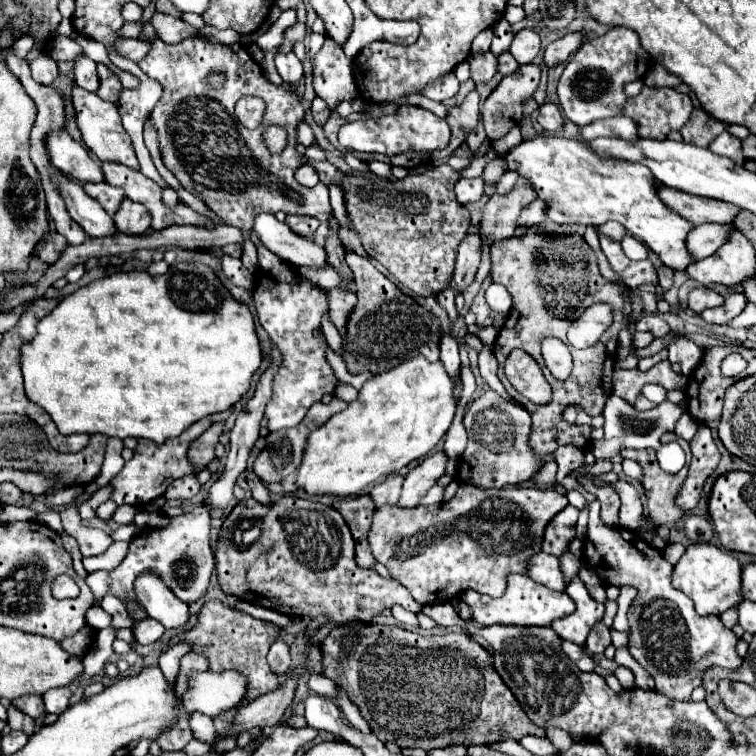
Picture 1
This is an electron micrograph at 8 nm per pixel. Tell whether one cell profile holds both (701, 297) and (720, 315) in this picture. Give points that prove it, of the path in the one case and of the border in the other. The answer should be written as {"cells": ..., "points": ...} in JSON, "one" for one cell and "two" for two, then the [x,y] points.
{"cells":"two","points":[[710,309],[721,306],[724,303],[723,297]]}

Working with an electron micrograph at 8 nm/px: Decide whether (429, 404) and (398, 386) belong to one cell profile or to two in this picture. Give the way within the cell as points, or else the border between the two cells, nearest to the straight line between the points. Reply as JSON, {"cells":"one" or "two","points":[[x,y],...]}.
{"cells":"one","points":[[414,394]]}

